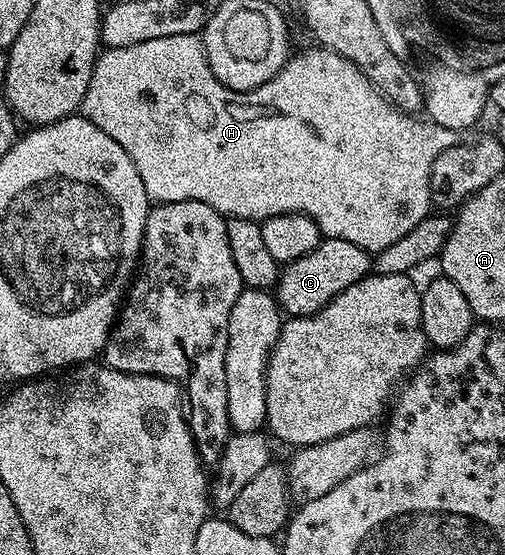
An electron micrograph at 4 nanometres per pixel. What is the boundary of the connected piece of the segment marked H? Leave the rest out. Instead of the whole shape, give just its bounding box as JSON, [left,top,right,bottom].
[81,33,461,254]

